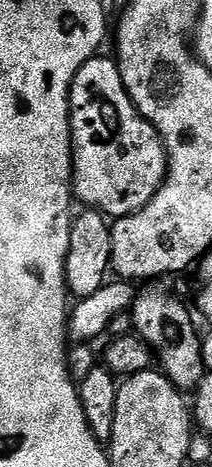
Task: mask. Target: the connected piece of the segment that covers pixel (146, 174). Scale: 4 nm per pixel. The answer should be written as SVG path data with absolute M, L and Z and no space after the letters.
M96 55L92 59L88 59L88 63L84 63L84 67L80 67L80 71L74 76L74 82L70 85L70 147L72 150L72 193L75 198L78 197L83 201L86 209L96 209L101 211L107 218L117 219L119 217L127 217L133 213L138 213L143 207L150 202L156 195L156 191L162 186L162 181L166 177L166 148L160 139L160 135L154 130L154 125L148 123L140 115L140 111L132 103L132 99L128 95L128 91L124 87L124 83L120 79L120 71L118 70L118 62L113 56L102 57Z

